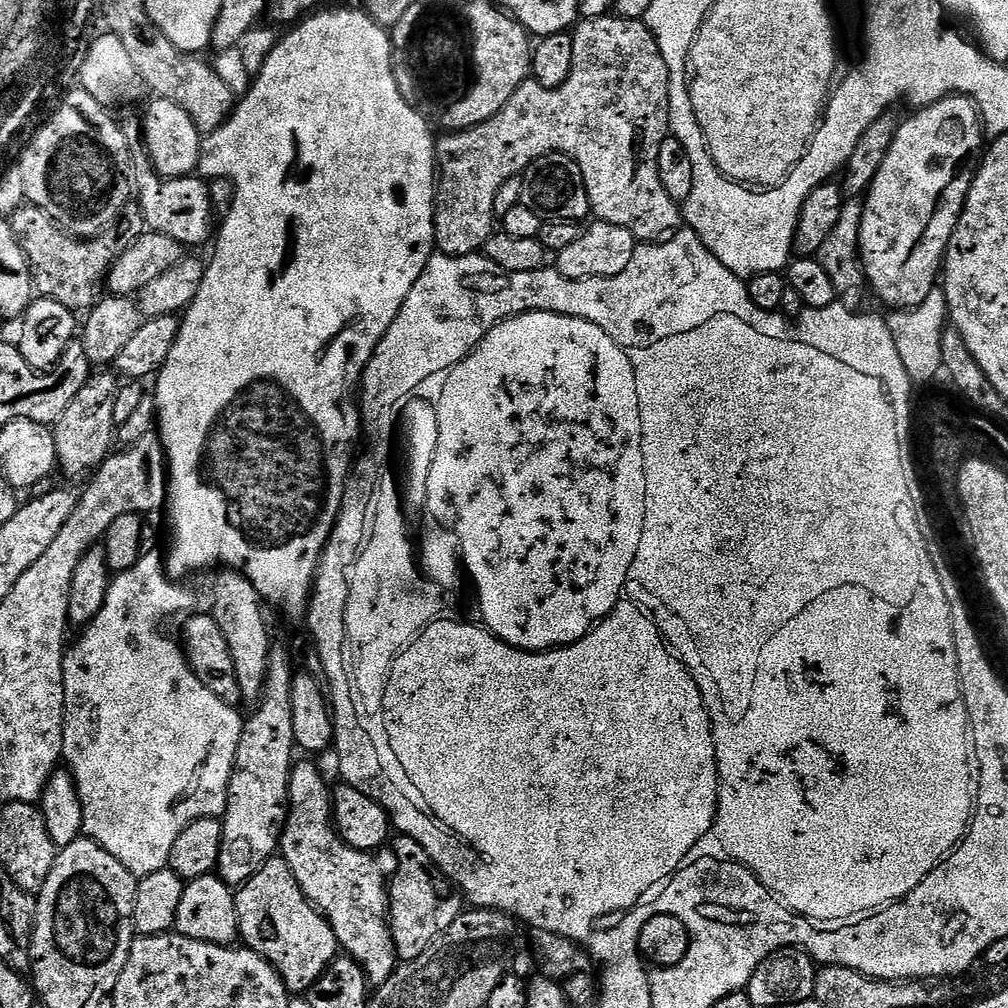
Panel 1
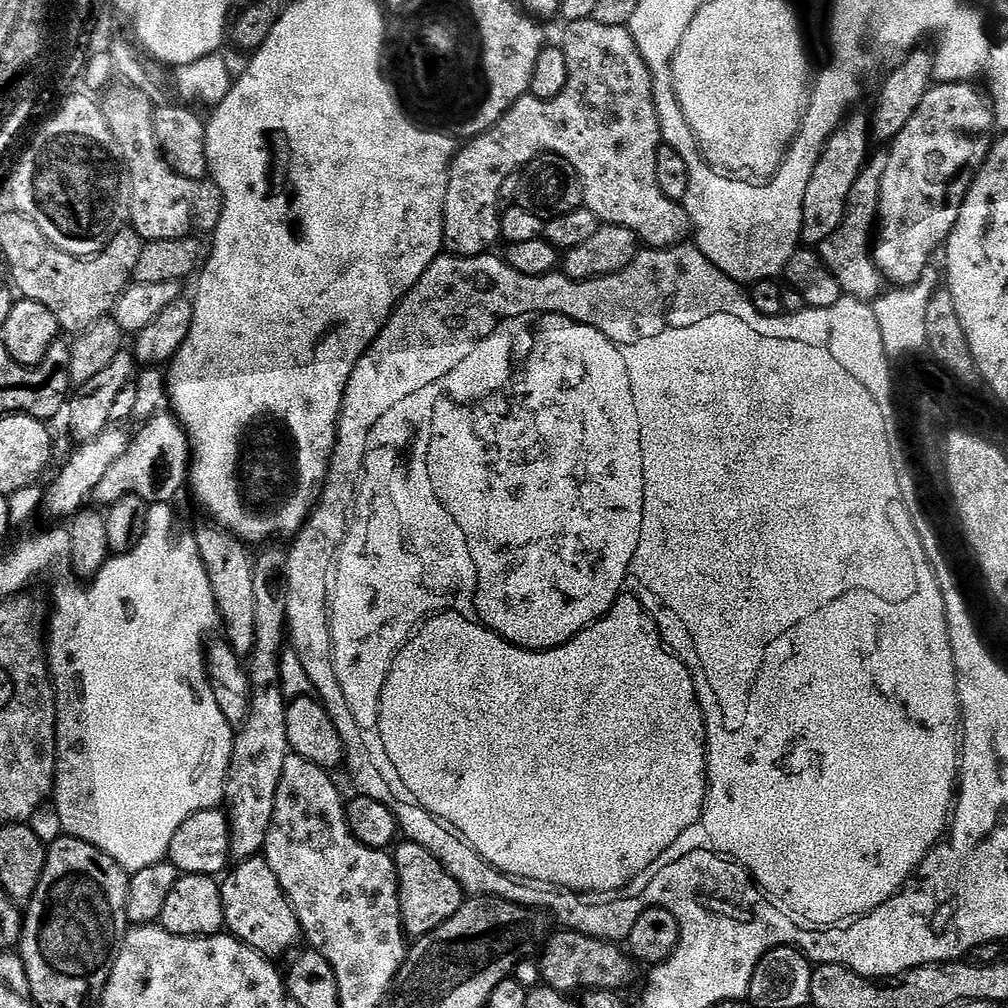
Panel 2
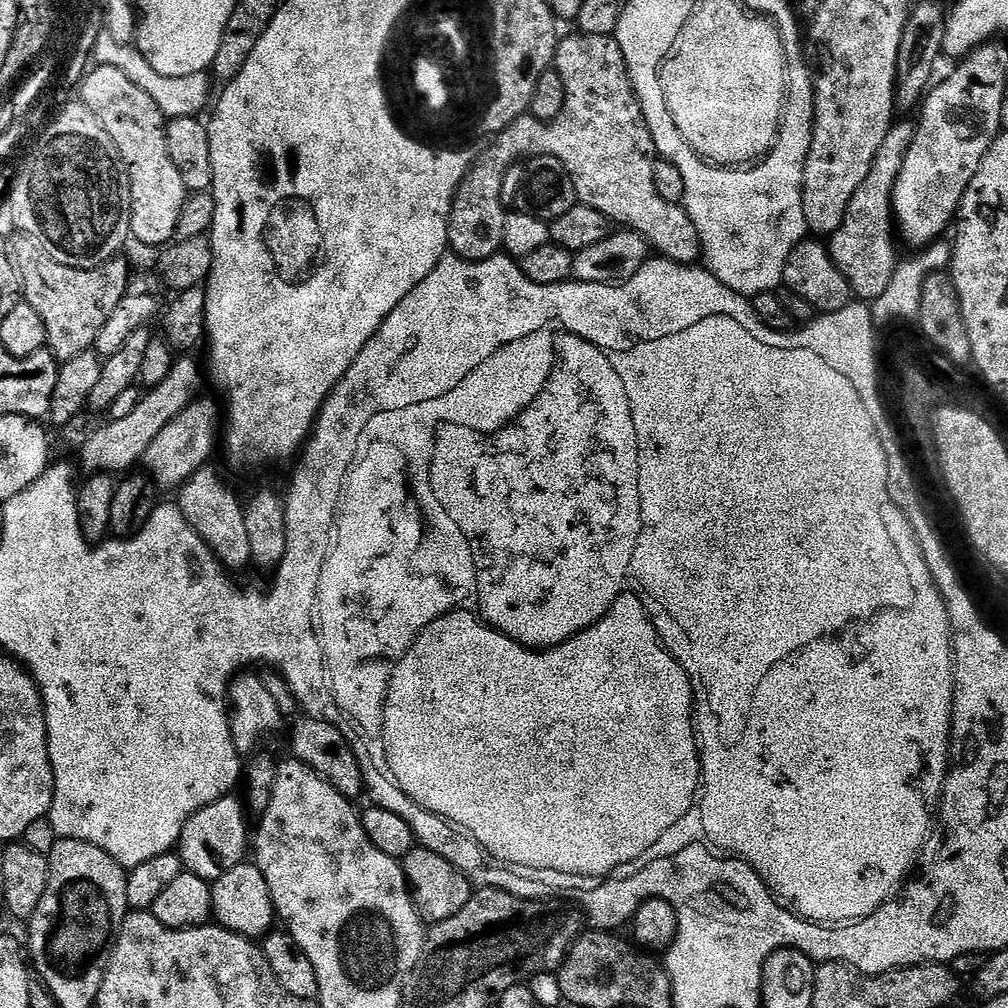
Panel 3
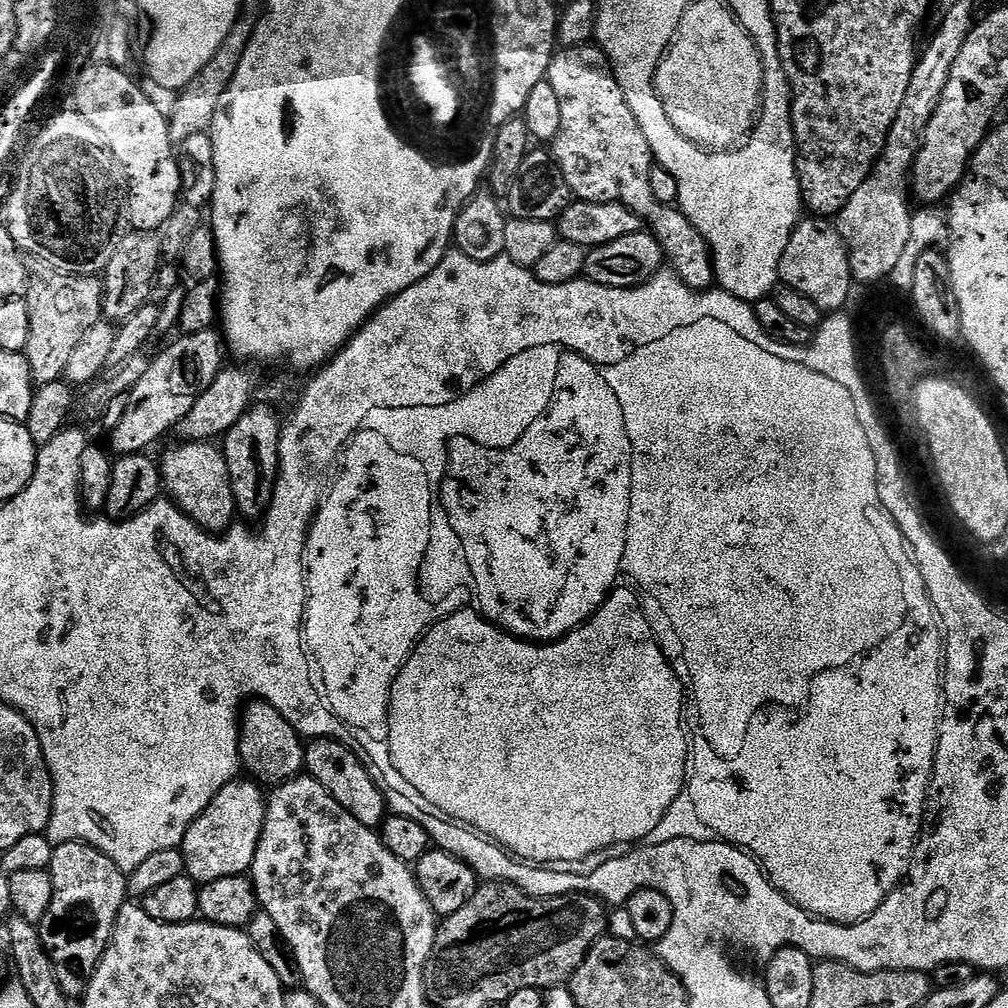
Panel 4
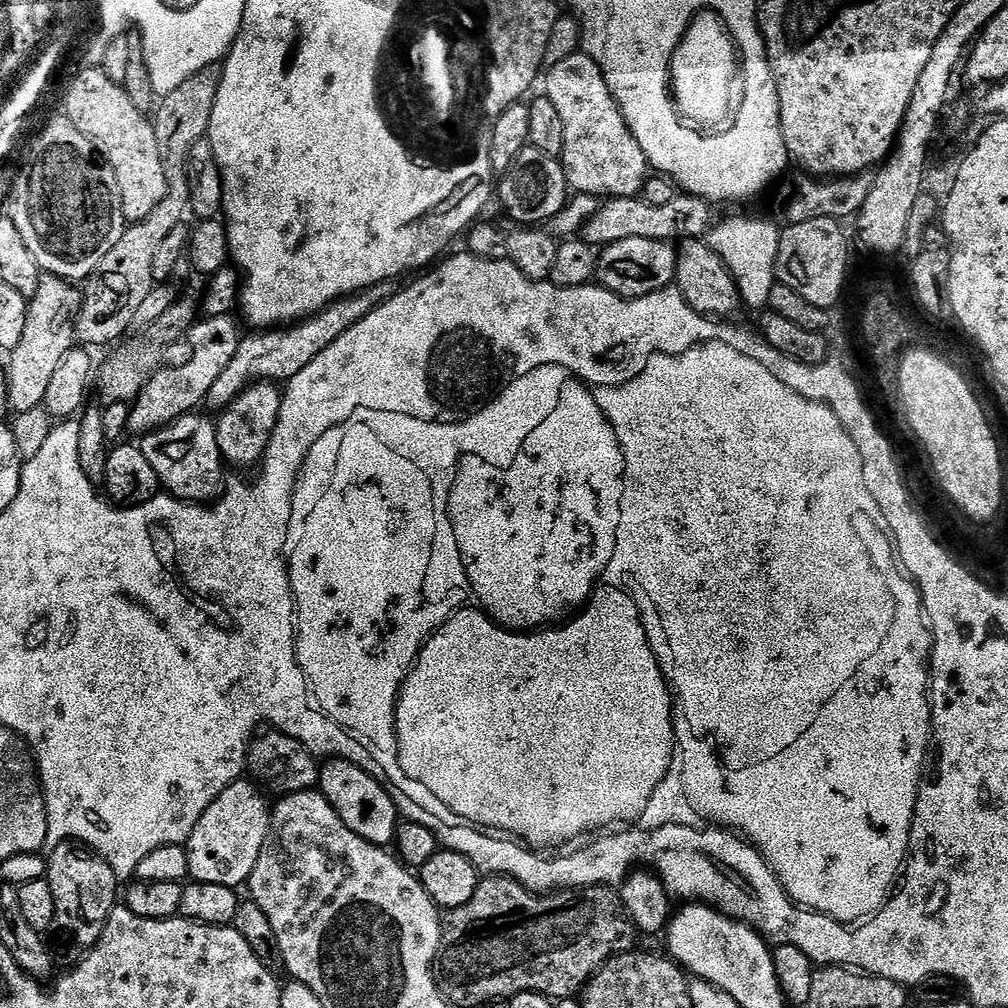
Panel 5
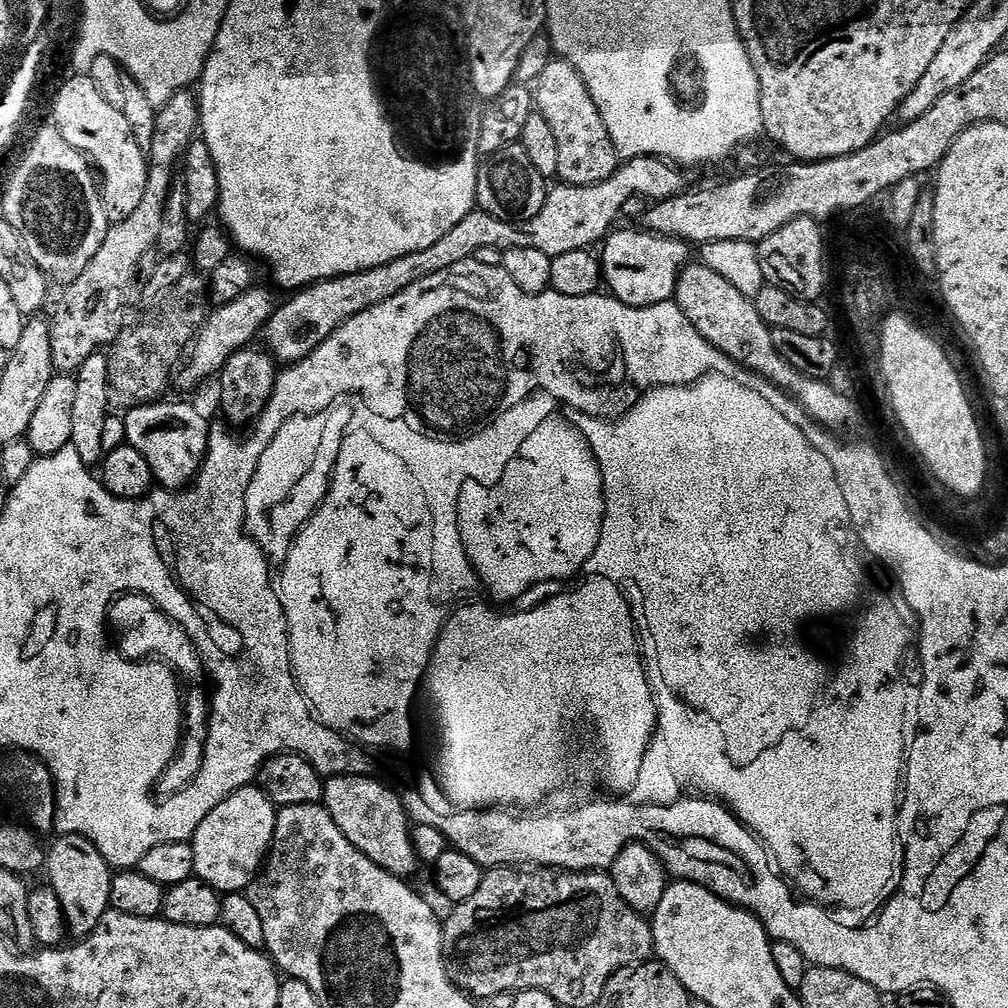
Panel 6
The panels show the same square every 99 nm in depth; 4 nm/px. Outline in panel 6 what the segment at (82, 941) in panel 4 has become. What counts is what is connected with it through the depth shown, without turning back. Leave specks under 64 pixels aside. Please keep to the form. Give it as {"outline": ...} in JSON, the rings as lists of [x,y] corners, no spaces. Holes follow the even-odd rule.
{"outline":[[[63,834],[55,838],[57,840],[53,842],[52,848],[50,844],[46,852],[47,883],[54,894],[58,894],[58,902],[62,902],[69,933],[76,938],[87,938],[110,910],[110,886],[114,872],[86,838]]]}

